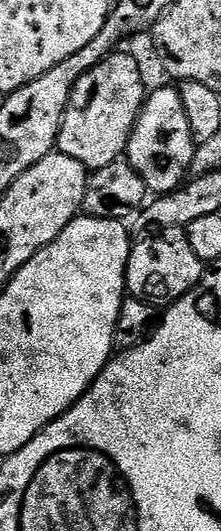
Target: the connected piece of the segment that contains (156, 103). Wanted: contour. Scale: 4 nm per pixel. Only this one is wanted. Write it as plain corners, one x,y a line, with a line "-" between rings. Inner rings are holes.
174,85
163,86
160,90
152,89
127,141
126,161
130,162
141,180
145,180
152,195
162,196
183,185
188,177
187,169
195,158
195,149
197,143
189,132
189,120
185,117
178,89

